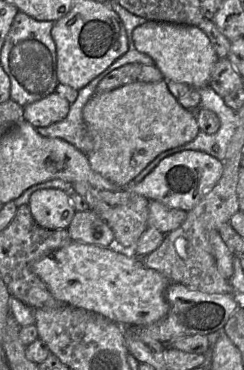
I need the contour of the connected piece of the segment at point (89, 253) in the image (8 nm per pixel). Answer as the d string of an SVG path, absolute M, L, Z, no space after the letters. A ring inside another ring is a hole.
M71 241L67 246L36 261L33 272L45 283L56 300L95 312L119 325L150 325L163 319L169 311L165 292L171 282L159 272L147 268L141 258L127 256L108 247Z

